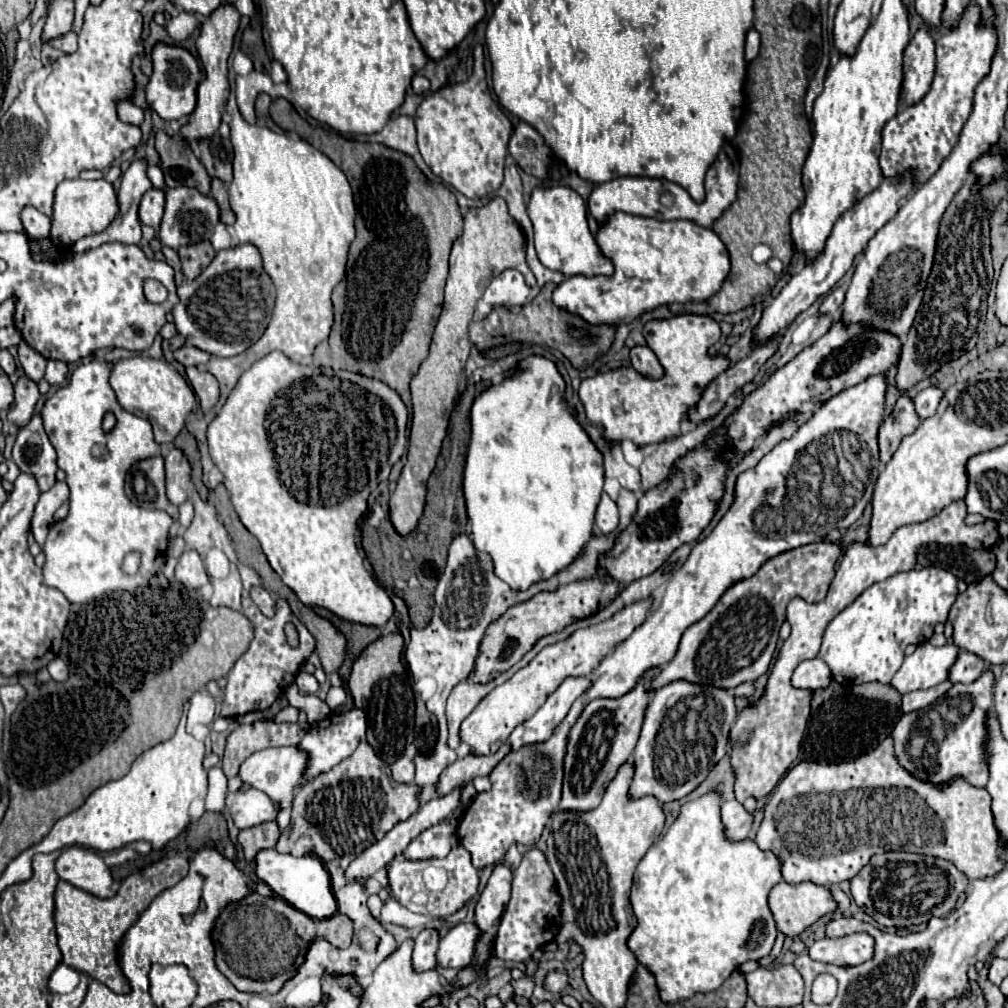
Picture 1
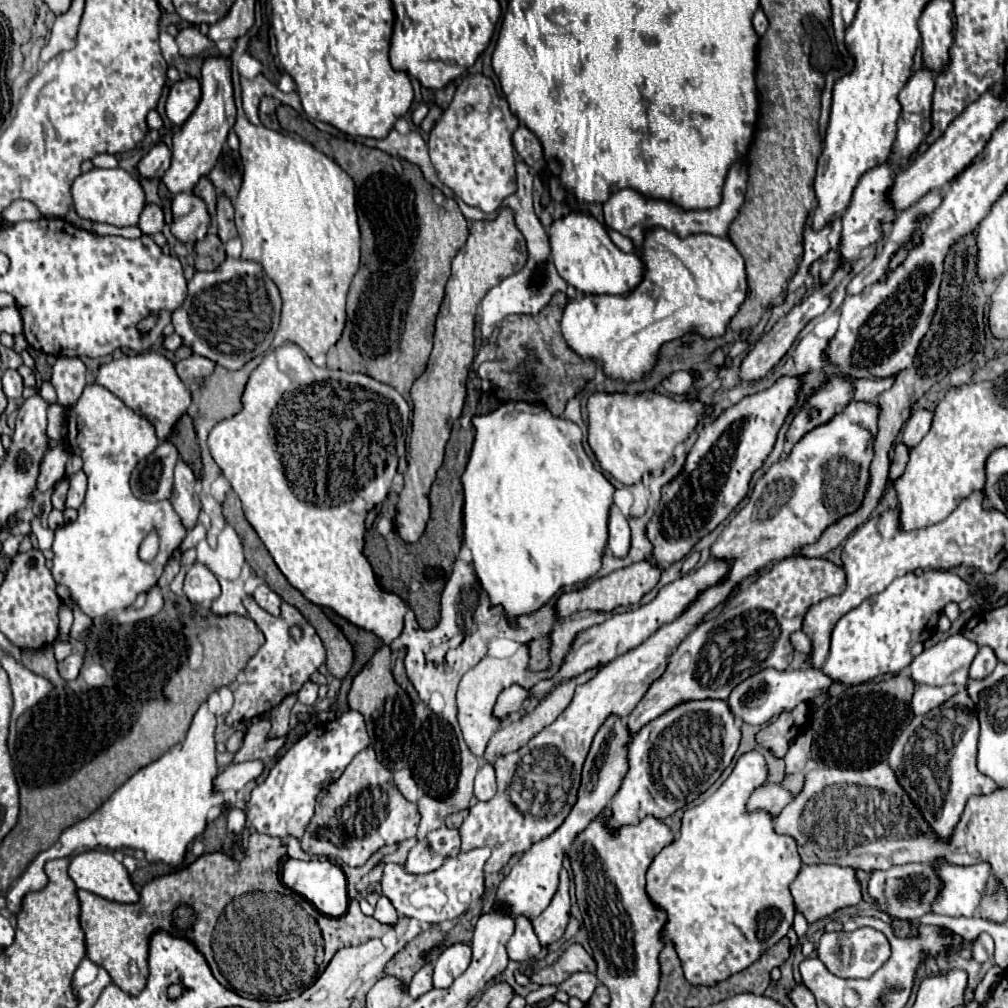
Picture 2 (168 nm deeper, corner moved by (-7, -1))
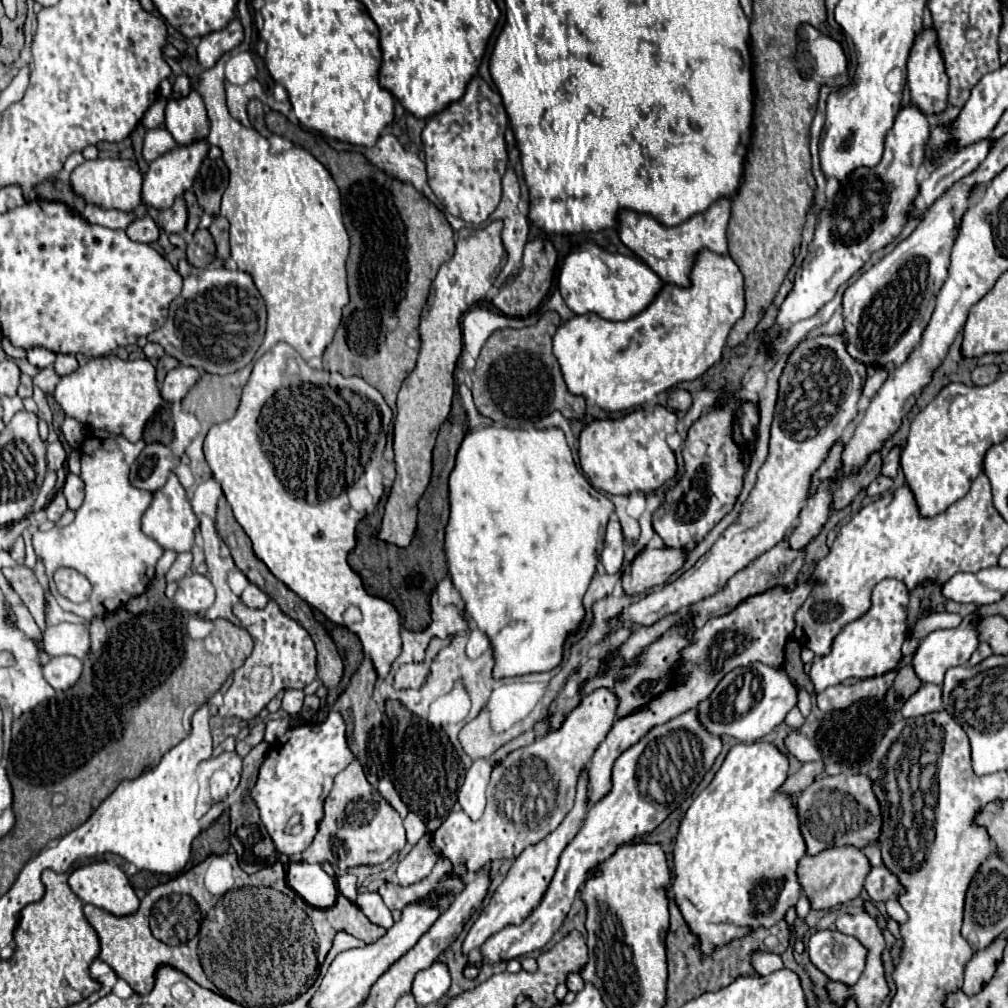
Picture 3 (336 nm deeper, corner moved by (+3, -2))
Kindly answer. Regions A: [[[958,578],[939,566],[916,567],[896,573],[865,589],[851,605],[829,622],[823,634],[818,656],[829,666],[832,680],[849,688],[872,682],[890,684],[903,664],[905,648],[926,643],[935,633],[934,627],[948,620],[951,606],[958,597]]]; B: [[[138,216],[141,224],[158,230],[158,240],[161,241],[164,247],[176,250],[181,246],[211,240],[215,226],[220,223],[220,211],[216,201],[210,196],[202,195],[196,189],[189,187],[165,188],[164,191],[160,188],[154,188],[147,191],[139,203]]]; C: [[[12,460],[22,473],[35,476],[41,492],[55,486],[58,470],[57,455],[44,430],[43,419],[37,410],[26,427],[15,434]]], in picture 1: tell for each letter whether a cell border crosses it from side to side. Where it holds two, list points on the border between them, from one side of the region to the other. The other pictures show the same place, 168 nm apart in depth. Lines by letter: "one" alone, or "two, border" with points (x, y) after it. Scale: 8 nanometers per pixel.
A: one
B: two, border (164, 191), (165, 203), (158, 229)
C: one

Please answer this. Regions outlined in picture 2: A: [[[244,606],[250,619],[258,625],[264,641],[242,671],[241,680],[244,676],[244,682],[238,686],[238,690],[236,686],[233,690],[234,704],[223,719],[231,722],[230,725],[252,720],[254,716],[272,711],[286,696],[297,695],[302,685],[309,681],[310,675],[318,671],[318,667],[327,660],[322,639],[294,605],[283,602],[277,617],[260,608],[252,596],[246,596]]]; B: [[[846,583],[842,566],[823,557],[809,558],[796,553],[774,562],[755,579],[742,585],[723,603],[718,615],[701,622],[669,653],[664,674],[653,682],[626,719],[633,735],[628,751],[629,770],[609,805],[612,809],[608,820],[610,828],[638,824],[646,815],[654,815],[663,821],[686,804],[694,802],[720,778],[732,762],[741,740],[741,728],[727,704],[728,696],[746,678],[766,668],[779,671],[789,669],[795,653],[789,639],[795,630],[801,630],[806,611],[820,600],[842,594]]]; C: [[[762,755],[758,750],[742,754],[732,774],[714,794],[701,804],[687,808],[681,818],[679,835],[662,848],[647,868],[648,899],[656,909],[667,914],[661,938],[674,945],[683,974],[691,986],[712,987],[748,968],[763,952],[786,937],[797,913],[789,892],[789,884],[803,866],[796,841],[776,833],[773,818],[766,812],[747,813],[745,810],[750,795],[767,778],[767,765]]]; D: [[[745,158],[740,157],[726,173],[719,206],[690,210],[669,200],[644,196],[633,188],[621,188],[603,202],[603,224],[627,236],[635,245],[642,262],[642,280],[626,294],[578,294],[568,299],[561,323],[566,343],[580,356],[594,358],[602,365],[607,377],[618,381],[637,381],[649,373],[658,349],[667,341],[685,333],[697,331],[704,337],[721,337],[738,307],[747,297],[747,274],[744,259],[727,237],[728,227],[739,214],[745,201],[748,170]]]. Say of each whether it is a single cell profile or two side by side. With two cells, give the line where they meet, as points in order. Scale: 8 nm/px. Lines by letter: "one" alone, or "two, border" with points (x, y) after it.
A: one
B: two, border (726, 701), (719, 698), (682, 700), (642, 725), (632, 734)
C: one
D: two, border (726, 237), (704, 232), (681, 237), (664, 227), (655, 226), (643, 234), (638, 251)

